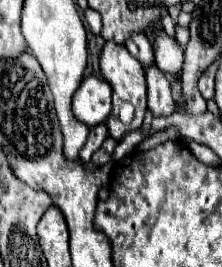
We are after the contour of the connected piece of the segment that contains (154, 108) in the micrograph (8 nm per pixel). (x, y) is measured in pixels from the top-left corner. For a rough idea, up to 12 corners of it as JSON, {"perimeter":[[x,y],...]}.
{"perimeter":[[148,68],[148,110],[166,118],[176,110],[162,70]]}

